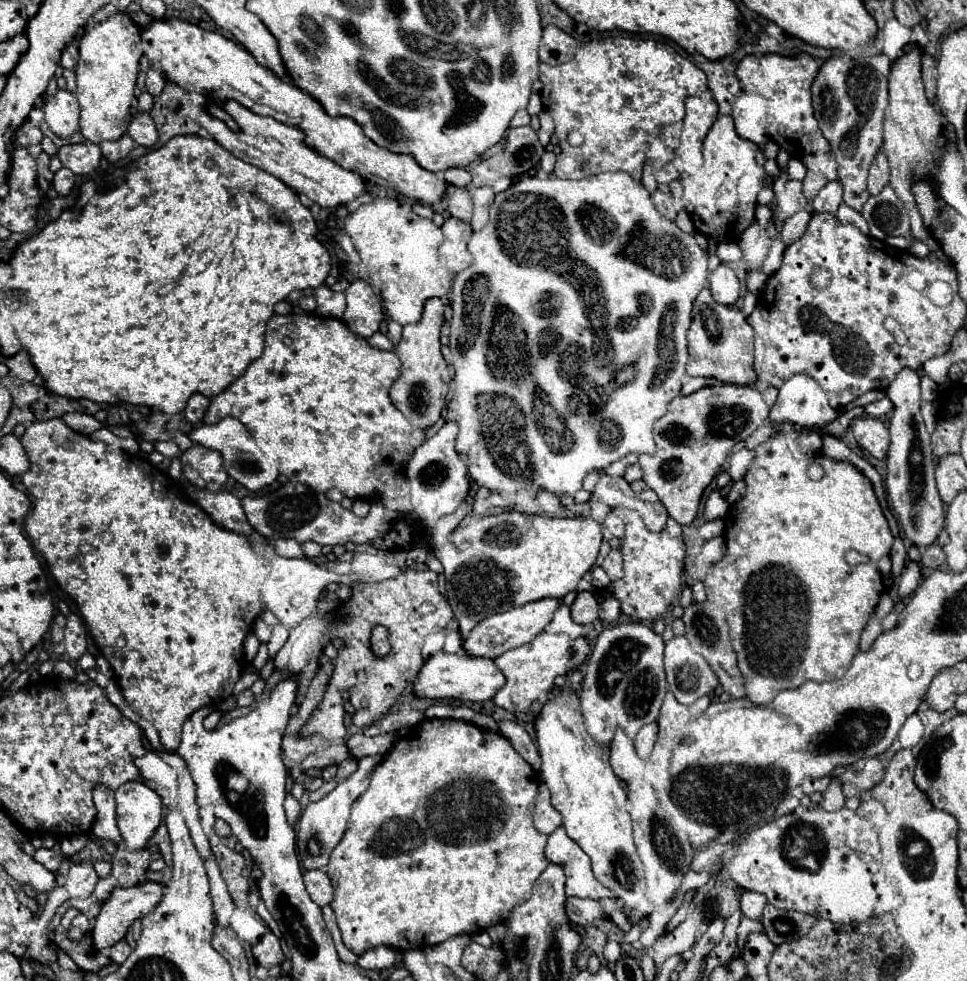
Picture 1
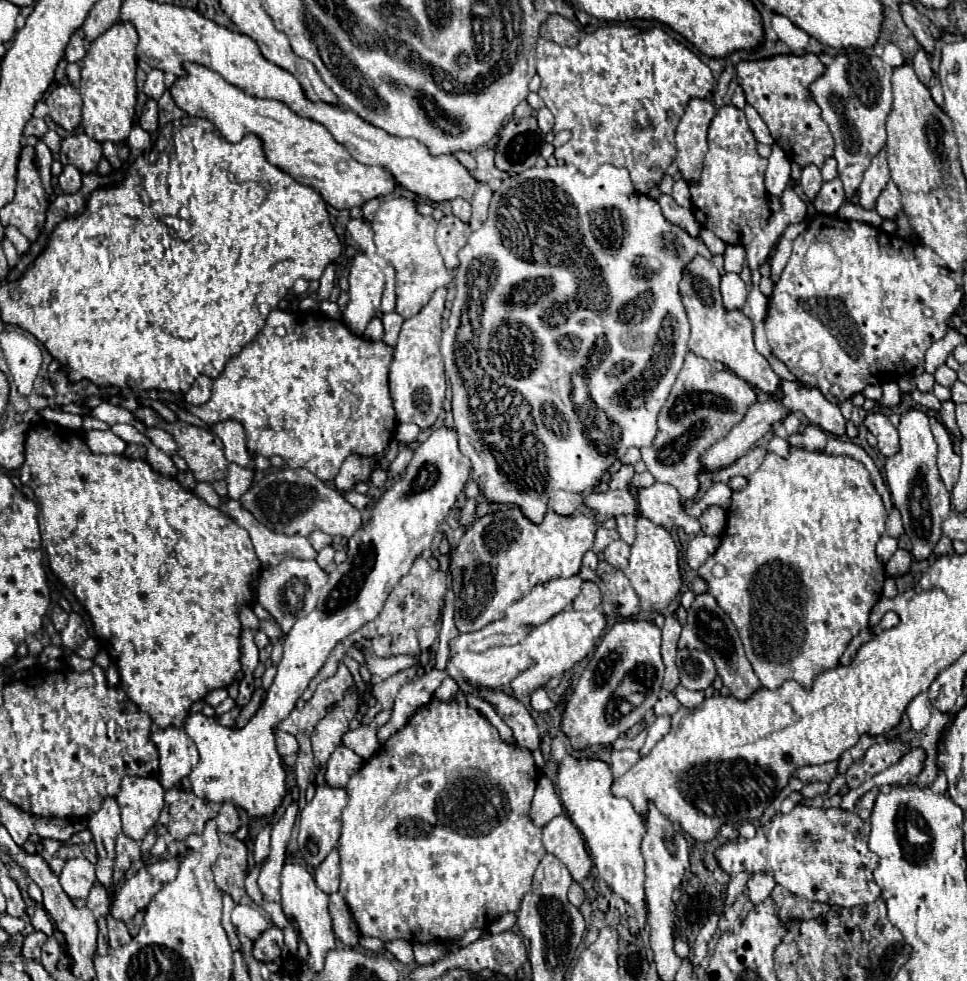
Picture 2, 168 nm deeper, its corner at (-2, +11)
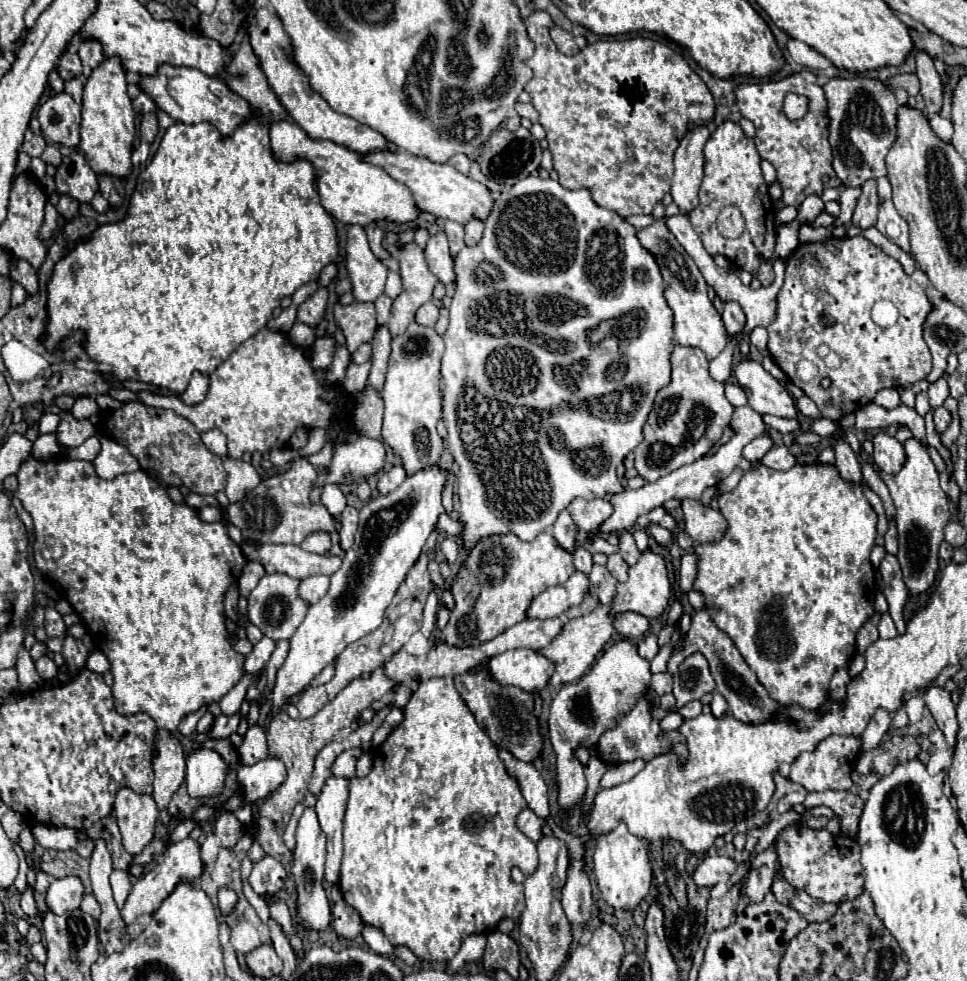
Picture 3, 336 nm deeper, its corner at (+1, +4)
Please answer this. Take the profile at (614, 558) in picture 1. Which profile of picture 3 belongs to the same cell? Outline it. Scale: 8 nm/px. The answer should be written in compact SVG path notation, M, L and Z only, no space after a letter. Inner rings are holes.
M612 553L608 557L608 563L606 563L606 569L610 571L610 575L618 581L626 581L628 579L628 563L622 559L620 553Z

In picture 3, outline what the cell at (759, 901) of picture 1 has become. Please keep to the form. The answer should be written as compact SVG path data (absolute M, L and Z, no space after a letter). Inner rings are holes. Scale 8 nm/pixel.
M762 865L760 869L754 869L748 873L746 877L746 895L752 903L760 903L764 899L766 893L770 893L774 881L774 871L766 865Z

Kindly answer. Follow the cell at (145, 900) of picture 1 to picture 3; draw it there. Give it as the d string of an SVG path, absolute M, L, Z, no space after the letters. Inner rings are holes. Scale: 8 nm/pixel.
M182 839L182 841L174 843L174 845L170 845L170 847L166 849L166 853L164 853L164 861L158 863L152 871L148 871L146 875L142 875L142 877L134 883L134 887L132 887L132 891L130 891L130 895L128 895L128 899L126 899L126 903L124 903L124 907L120 909L122 919L130 925L130 923L134 923L140 915L154 913L154 911L158 909L158 903L162 903L162 899L164 899L166 895L170 895L170 891L178 885L178 879L190 879L190 881L194 881L194 879L200 875L200 871L202 871L202 859L200 859L200 847L198 847L196 841L192 841L192 839Z

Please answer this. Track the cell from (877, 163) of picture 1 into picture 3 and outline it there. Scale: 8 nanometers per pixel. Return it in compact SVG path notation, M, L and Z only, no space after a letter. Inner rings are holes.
M868 179L868 181L862 185L862 195L860 195L858 205L856 205L856 209L854 209L852 225L862 227L862 229L874 227L874 225L876 225L878 207L880 207L878 181L876 181L876 179Z

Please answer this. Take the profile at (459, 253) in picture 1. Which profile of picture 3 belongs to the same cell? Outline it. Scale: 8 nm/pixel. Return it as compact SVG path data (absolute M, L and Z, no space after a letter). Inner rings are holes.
M444 231L430 237L424 253L426 253L426 261L428 261L430 271L440 279L440 283L452 283L456 279L452 255L448 249L448 237Z

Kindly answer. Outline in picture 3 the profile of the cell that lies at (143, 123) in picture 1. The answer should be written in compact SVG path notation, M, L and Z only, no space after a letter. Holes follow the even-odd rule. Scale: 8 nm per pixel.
M146 113L146 115L142 117L142 123L140 123L140 137L142 137L144 141L152 143L154 137L156 137L156 133L158 133L156 113Z

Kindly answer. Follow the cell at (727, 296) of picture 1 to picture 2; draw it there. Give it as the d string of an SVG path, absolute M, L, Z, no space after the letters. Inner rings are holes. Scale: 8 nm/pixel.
M723 274L721 294L727 310L741 310L747 302L747 288L739 274Z

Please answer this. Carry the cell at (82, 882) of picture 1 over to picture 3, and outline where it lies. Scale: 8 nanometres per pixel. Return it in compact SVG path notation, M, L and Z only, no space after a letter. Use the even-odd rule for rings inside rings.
M68 875L52 881L52 885L46 891L46 905L56 915L62 915L66 911L78 909L82 897L84 897L82 881L74 875Z

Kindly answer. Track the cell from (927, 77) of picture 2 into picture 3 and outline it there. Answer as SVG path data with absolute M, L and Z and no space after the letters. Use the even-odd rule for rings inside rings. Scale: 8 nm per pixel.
M904 73L904 75L896 75L892 77L892 81L898 85L898 87L904 87L908 91L910 97L916 97L918 91L920 91L920 81L916 77L916 73Z

